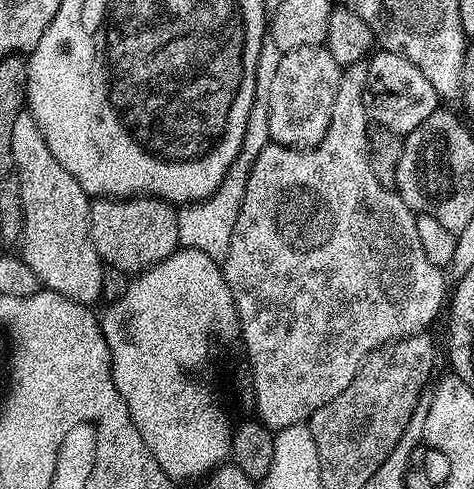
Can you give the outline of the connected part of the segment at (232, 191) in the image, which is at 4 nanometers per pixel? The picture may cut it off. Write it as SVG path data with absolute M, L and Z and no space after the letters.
M270 41L261 45L261 57L257 57L257 85L255 86L255 100L253 109L249 113L249 125L245 125L245 137L229 173L217 185L217 189L208 199L201 199L197 203L180 206L177 211L177 237L180 247L201 249L208 257L213 257L220 265L229 257L229 241L233 237L233 229L237 225L237 213L241 213L241 201L245 197L245 185L249 181L249 173L253 161L271 142L269 133L269 85L273 85L273 76L277 73L277 65L281 65L283 51Z

